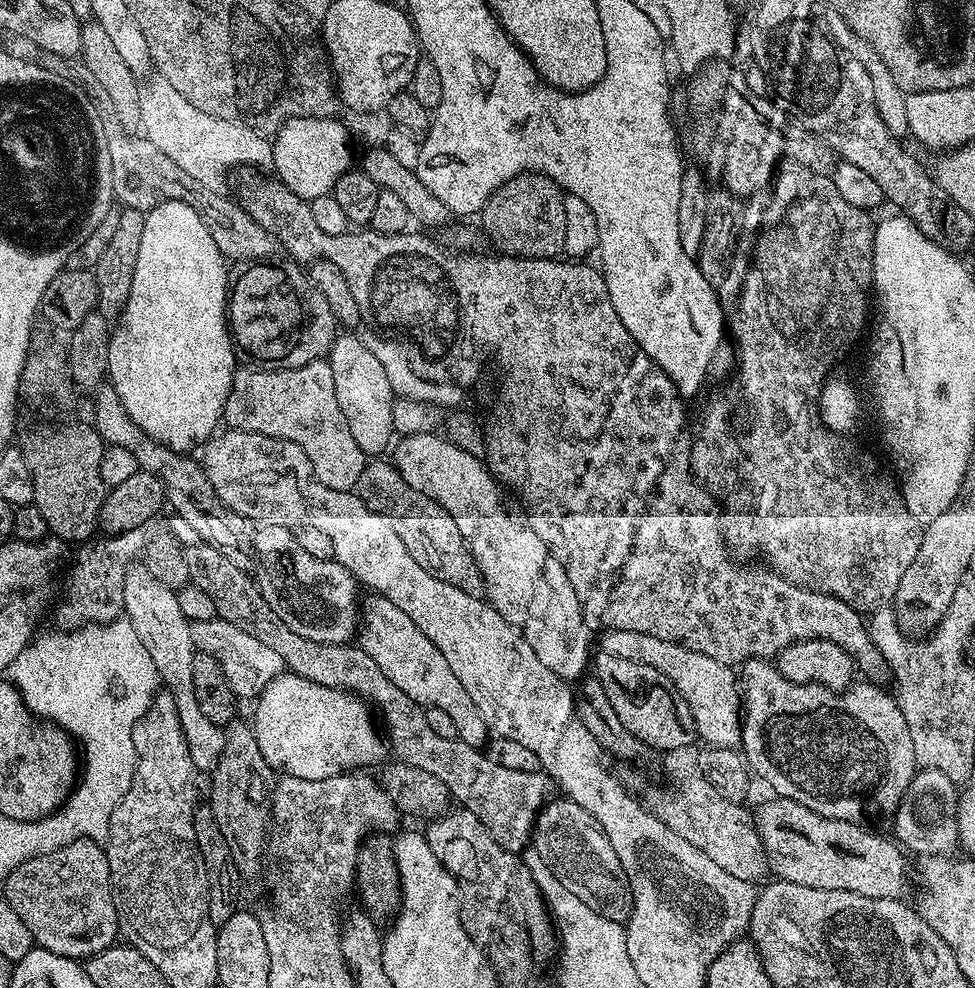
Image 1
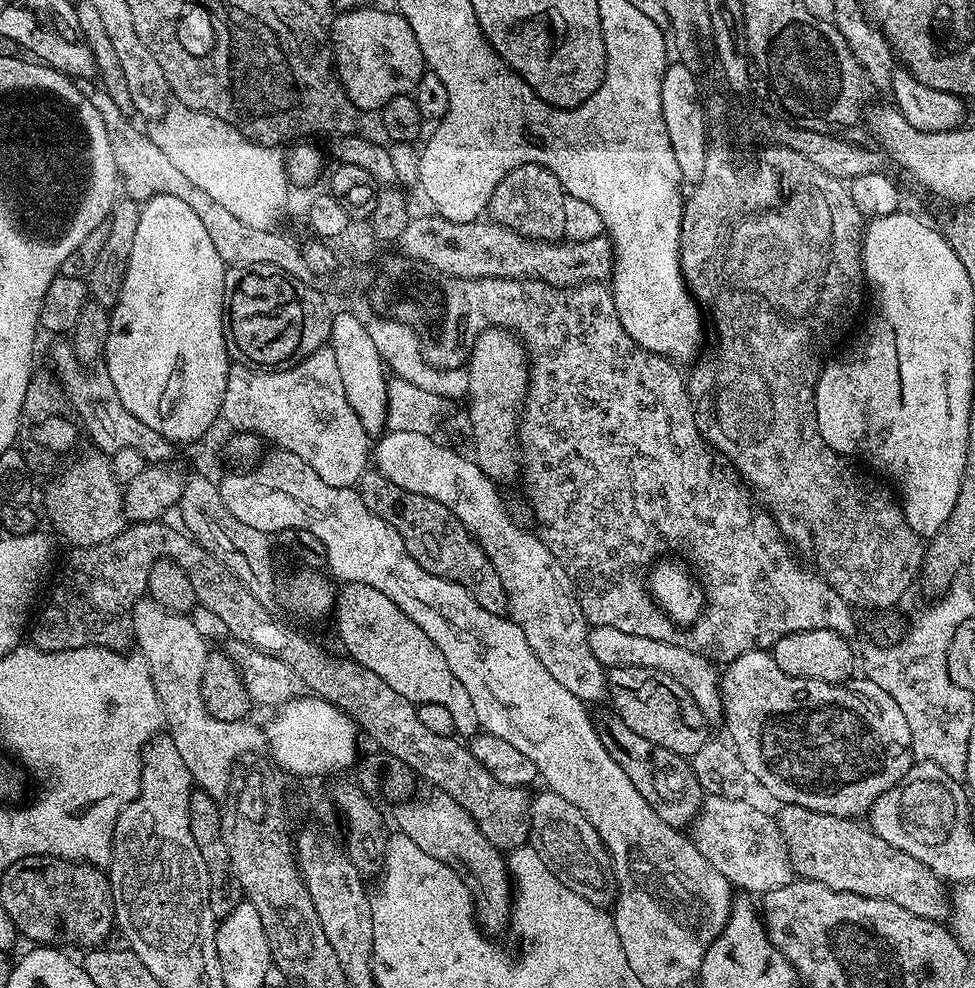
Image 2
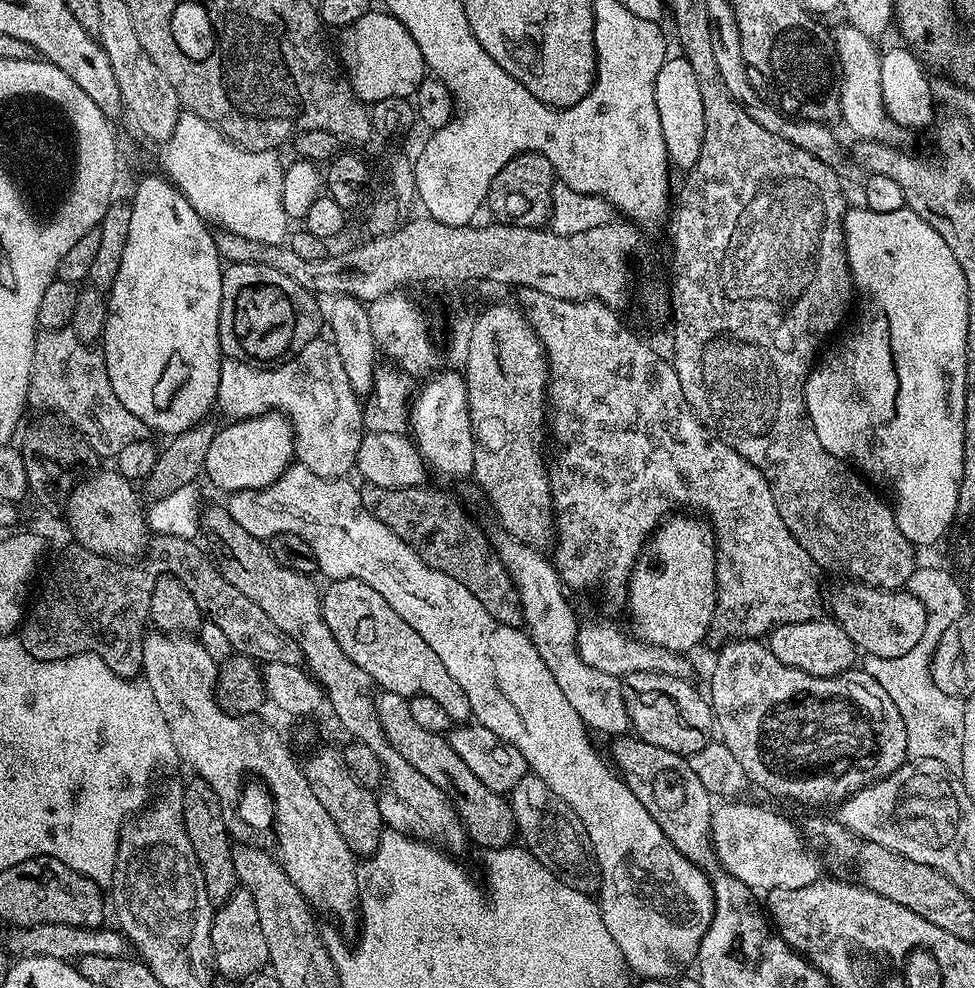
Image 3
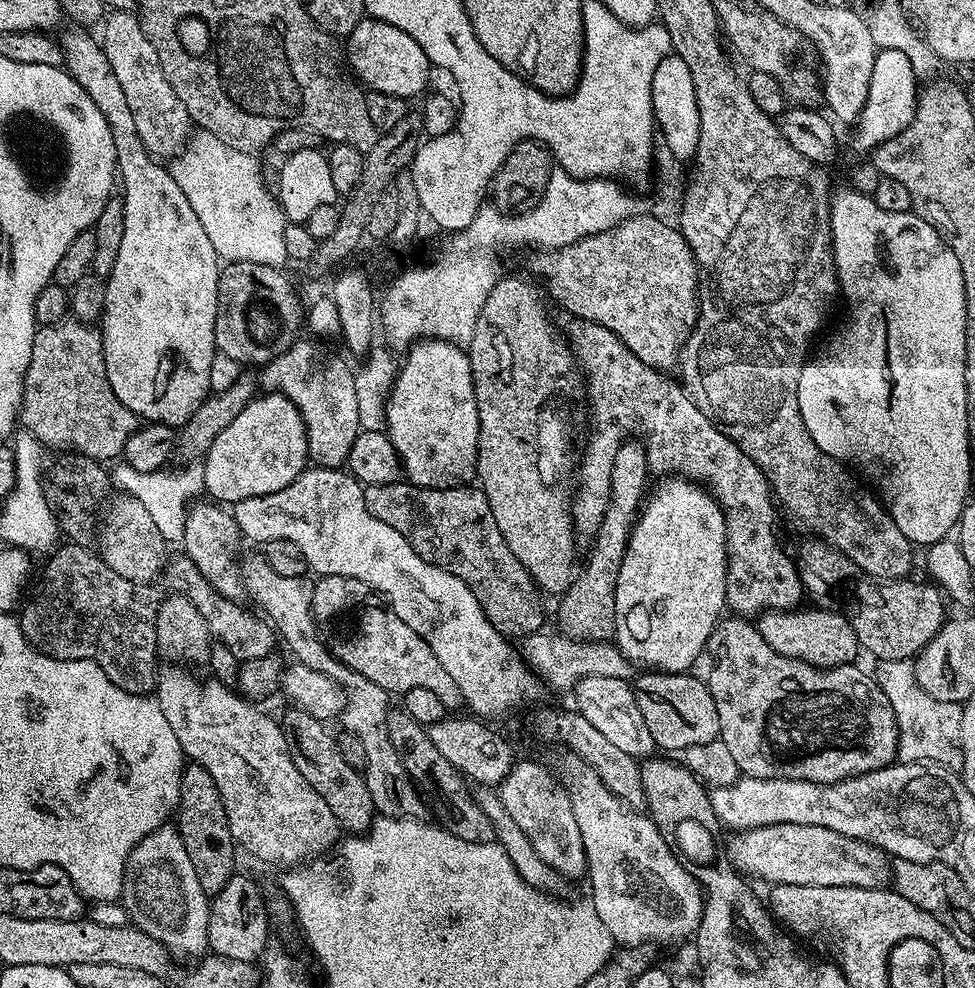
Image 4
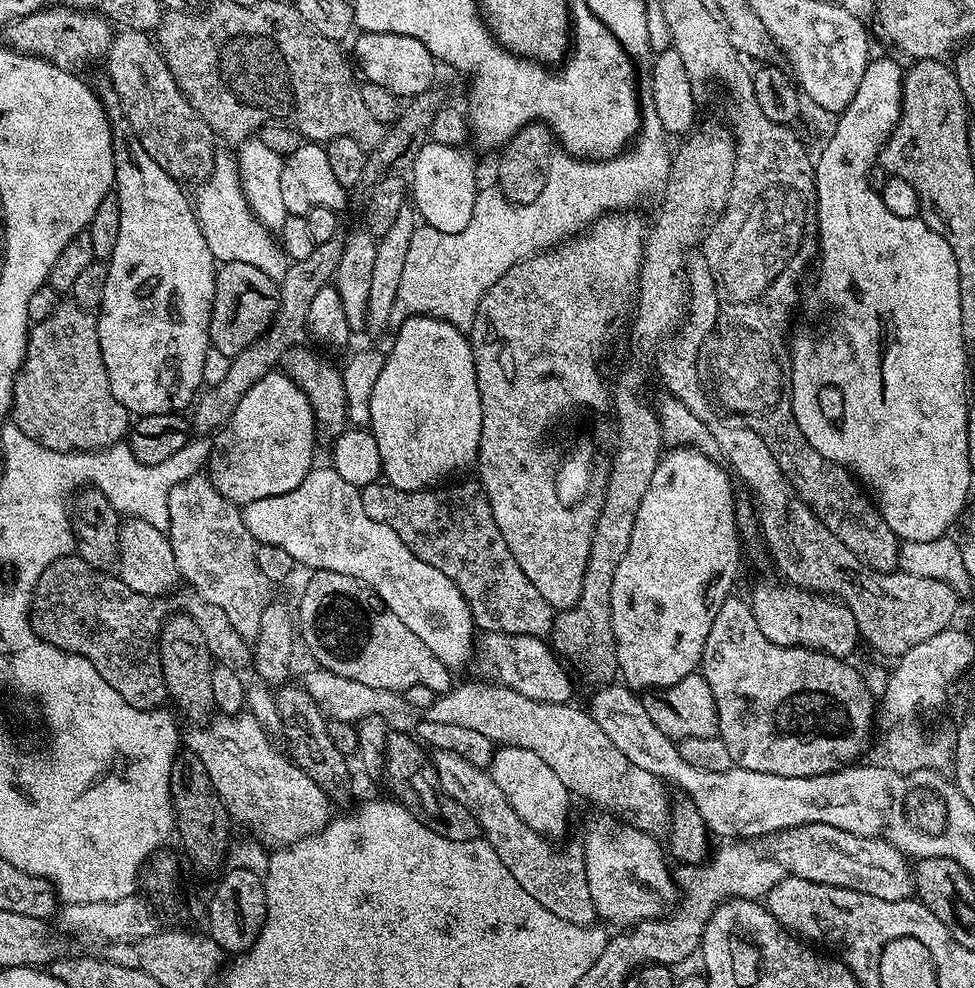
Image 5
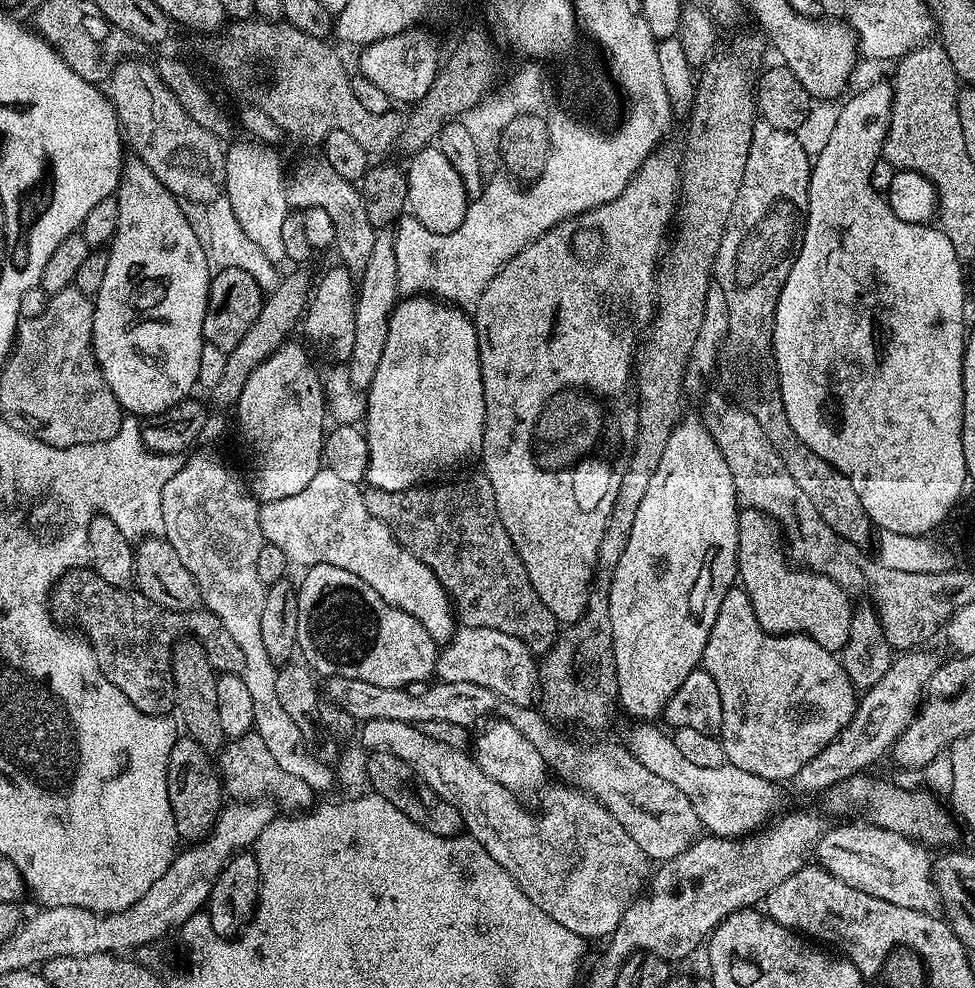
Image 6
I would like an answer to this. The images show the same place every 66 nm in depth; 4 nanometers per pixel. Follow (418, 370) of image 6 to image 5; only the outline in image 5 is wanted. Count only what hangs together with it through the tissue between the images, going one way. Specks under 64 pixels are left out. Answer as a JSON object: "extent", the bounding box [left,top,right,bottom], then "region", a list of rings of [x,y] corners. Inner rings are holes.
{"extent":[369,316,482,492],"region":[[[409,316],[403,323],[372,388],[369,425],[378,442],[383,479],[398,490],[423,492],[447,481],[447,476],[462,471],[467,464],[477,463],[482,438],[482,398],[478,394],[472,341],[461,329],[433,316]]]}

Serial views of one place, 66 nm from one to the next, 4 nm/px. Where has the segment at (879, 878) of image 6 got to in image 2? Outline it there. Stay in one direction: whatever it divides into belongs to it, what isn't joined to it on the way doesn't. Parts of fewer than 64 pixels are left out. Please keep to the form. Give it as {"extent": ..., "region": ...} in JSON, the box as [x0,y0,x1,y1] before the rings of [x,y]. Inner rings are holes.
{"extent":[690,795,794,894],"region":[[[705,795],[695,820],[691,821],[690,839],[702,858],[706,858],[706,862],[710,862],[710,866],[714,866],[714,870],[718,870],[718,874],[725,876],[733,889],[741,893],[763,894],[778,886],[786,886],[794,878],[775,819],[755,808],[748,798],[731,800]]]}

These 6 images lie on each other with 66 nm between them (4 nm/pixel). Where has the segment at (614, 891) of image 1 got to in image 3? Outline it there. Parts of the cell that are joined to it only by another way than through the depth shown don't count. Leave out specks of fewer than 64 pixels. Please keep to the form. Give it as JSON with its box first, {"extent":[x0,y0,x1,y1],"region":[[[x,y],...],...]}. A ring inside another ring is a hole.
{"extent":[510,774,600,893],"region":[[[531,774],[512,788],[510,803],[523,847],[532,852],[546,870],[566,882],[566,886],[579,892],[595,893],[600,887],[600,867],[590,846],[590,834],[586,834],[586,826],[582,826],[578,814],[574,814],[562,798],[555,796],[542,778]]]}

